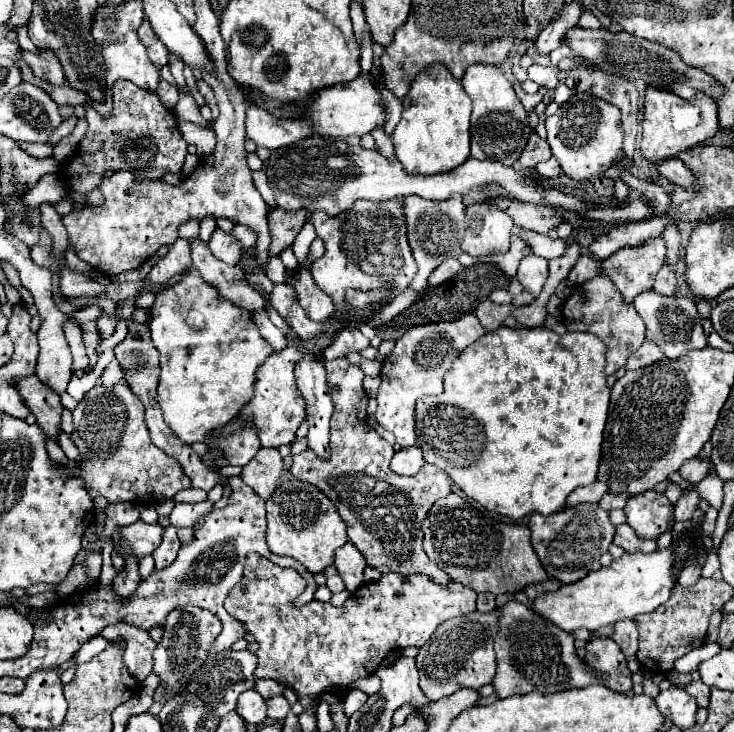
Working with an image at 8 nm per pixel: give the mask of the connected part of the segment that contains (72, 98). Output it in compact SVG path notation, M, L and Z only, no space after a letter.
M46 85L46 91L50 93L50 97L52 97L58 105L64 105L64 103L68 103L68 105L78 105L78 103L84 103L84 101L86 101L86 95L84 95L82 91L72 89L70 85L56 85L56 87Z

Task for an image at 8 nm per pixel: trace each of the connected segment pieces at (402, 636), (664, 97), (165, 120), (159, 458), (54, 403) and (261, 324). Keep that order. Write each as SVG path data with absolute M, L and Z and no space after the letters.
M257 554L249 555L242 581L230 591L224 601L226 611L246 623L246 629L254 635L260 649L256 651L258 665L254 671L256 679L274 679L282 685L290 687L298 695L298 703L304 709L316 709L320 703L320 695L336 689L350 689L356 679L364 679L374 675L376 667L382 661L404 647L422 647L434 629L450 617L466 615L476 609L476 593L462 585L450 581L450 585L440 587L430 581L426 575L402 575L402 573L384 573L378 581L366 581L366 597L358 597L356 593L342 607L334 607L332 603L310 601L298 609L294 607L294 599L304 591L306 581L296 569L284 569L274 565L272 561Z
M648 87L644 95L644 119L642 119L642 141L640 151L650 165L658 165L660 161L674 159L678 153L692 149L696 145L708 143L718 131L718 117L716 117L716 103L698 93L694 99L686 101L670 91Z
M116 81L112 87L114 109L108 117L100 115L92 105L86 105L86 121L88 131L80 141L78 161L76 155L68 161L64 181L68 185L70 197L74 199L74 207L86 205L84 193L94 189L96 181L104 175L104 171L132 171L142 179L162 179L164 173L178 173L184 165L186 157L186 141L176 129L176 119L172 111L168 111L156 93L142 91L130 81Z
M118 383L112 389L100 387L100 385L90 389L84 395L84 399L76 405L72 415L74 415L74 431L70 433L70 441L80 451L80 459L78 459L76 471L70 471L66 465L62 465L62 467L72 477L84 481L90 497L102 495L110 503L120 503L120 501L156 503L160 499L172 499L180 489L190 487L190 479L182 473L182 467L178 465L178 461L174 461L174 457L162 453L162 449L158 449L150 441L150 433L146 429L146 421L144 421L144 413L142 413L142 403L138 401L138 397L134 397L130 387L126 387L124 383Z
M36 375L14 381L14 387L18 389L20 397L24 397L30 413L36 415L38 425L44 429L44 433L56 437L60 429L60 413L62 413L60 397L52 389L46 389L46 385L42 385L42 381L38 381Z
M266 309L254 313L252 317L254 317L254 323L258 325L258 331L260 331L262 337L270 343L270 347L272 347L274 353L276 353L276 351L282 351L282 349L288 345L288 339L286 339L284 333L282 333L282 331L280 331L272 321L270 321Z

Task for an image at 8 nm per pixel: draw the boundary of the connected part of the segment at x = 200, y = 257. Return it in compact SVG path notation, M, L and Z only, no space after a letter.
M200 239L192 241L192 261L194 267L202 273L206 283L210 283L224 299L248 313L254 313L264 307L264 299L254 291L246 279L246 273L238 265L226 265L218 261L206 243Z

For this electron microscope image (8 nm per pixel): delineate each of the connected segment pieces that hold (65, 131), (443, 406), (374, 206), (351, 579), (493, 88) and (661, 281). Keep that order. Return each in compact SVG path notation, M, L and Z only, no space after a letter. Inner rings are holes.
M72 115L72 117L64 119L64 121L62 121L62 125L58 127L58 131L54 131L54 135L48 139L48 143L50 143L50 145L56 145L62 137L66 137L66 135L70 135L70 133L72 133L74 125L76 125L76 115Z
M498 327L492 333L486 333L474 345L466 347L464 353L460 353L452 369L444 377L444 393L438 397L422 397L416 403L416 427L418 427L418 447L424 451L426 463L434 463L446 473L450 473L452 481L472 499L476 499L480 505L484 505L488 511L522 519L524 515L538 511L542 515L552 515L560 511L566 503L566 497L570 491L574 491L580 485L590 485L596 481L598 473L598 461L600 461L600 447L602 447L602 431L608 417L608 401L610 401L610 387L606 383L604 365L606 363L606 343L598 341L598 337L590 333L564 333L558 335L546 327Z
M366 201L366 207L352 207L338 217L328 217L326 213L312 213L310 223L316 229L316 235L324 241L326 253L310 265L310 273L316 285L328 293L334 301L338 315L348 315L350 307L346 303L346 287L358 291L384 291L384 303L390 303L396 295L404 293L414 275L416 263L406 241L406 225L402 215L402 203L384 201L372 203Z
M344 543L342 547L336 549L336 569L338 573L342 573L342 579L346 583L346 591L354 593L362 583L364 583L364 567L366 567L366 559L362 557L362 553L356 549L356 545Z
M470 65L462 77L466 93L474 101L472 109L472 155L476 159L498 161L502 165L514 165L526 147L532 133L528 125L528 113L522 107L512 83L506 79L504 71L494 65Z
M664 265L656 275L654 291L660 295L672 295L674 289L676 289L676 275L674 275L674 271L668 269L668 265Z

